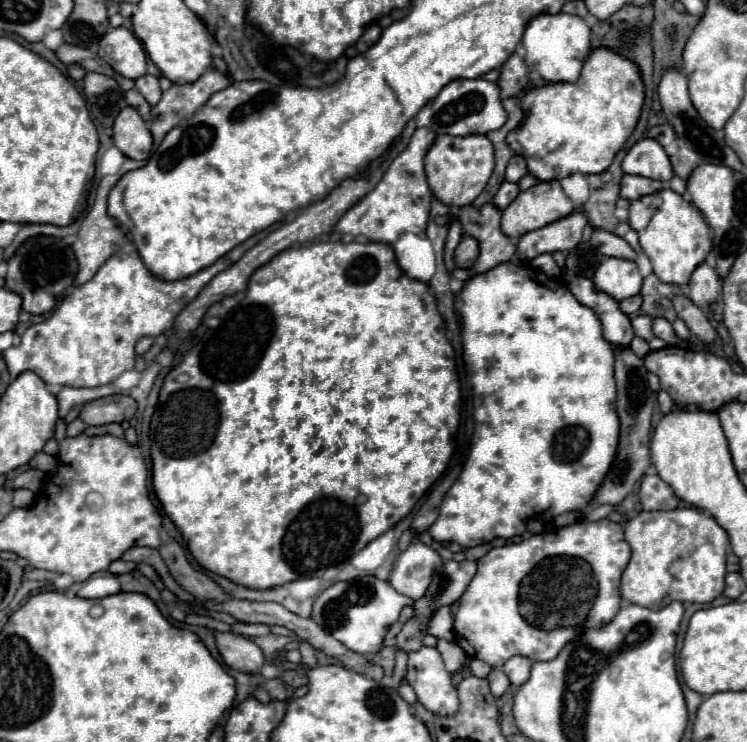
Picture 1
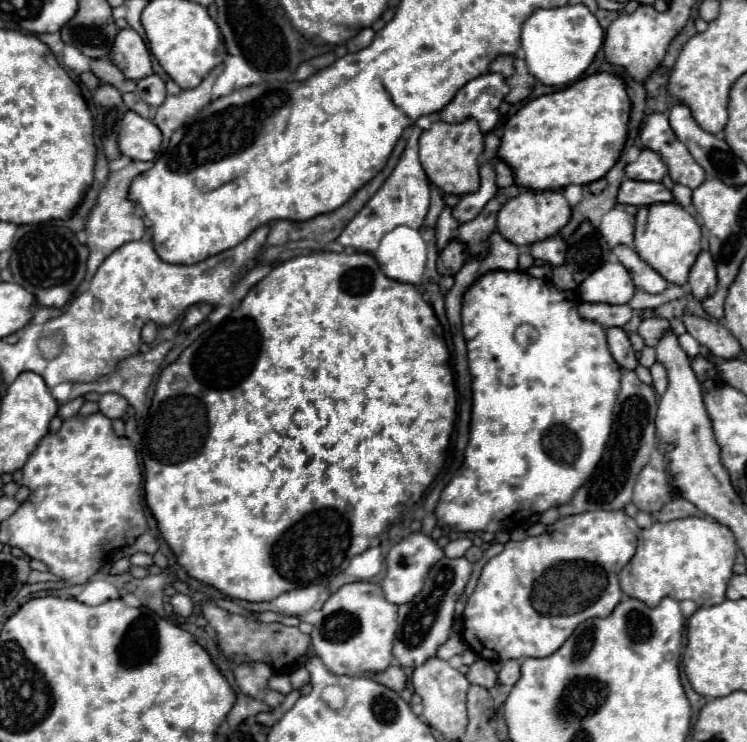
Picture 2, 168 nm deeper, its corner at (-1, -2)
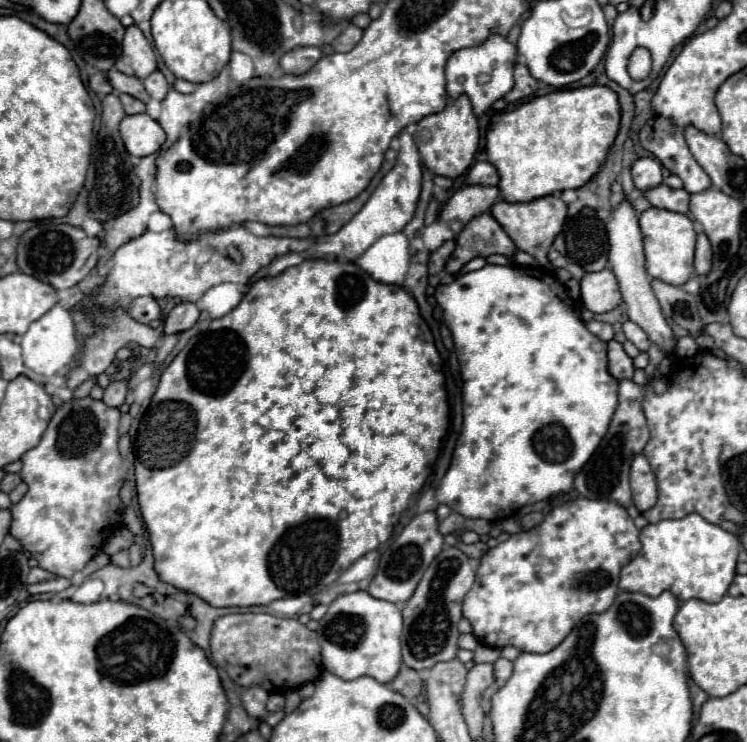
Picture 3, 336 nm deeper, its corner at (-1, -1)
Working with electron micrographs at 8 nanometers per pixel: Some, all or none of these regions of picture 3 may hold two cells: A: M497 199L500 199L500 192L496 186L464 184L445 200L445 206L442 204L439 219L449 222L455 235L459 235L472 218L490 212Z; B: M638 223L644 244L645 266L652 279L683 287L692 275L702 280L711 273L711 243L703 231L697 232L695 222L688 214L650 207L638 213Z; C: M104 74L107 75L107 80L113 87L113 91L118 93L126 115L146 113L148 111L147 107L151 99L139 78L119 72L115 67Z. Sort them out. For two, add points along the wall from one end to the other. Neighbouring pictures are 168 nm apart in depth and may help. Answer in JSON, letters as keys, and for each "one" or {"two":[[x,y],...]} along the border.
{"A":"one","B":{"two":[[697,232],[693,250],[694,274]]},"C":{"two":[[118,93],[129,93],[147,104]]}}

